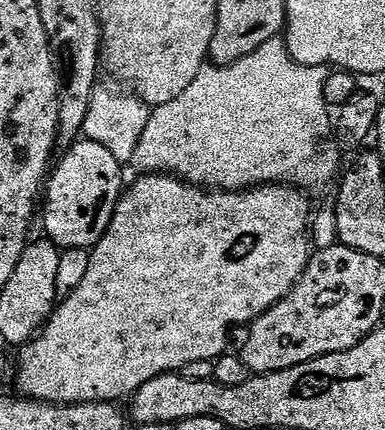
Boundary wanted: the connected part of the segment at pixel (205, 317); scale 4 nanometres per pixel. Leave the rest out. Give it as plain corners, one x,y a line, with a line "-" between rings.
144,174
135,177
135,182
125,187
118,210
112,216
106,234
94,245
88,260
88,272
80,283
80,288
72,296
61,299
55,305
54,313
46,321
44,329
33,340
21,347
18,358
19,395
36,402
50,402
53,406
79,406
89,402
121,403
121,398
129,399
137,394
138,389
148,380
161,374
181,372
188,364
196,360
214,362
227,353
230,342
229,334
233,326
249,327
268,308
272,308
300,280
310,263
312,245
310,246
310,202
303,191
289,184
271,184
255,186
249,190
211,190
193,186
175,178
173,174

